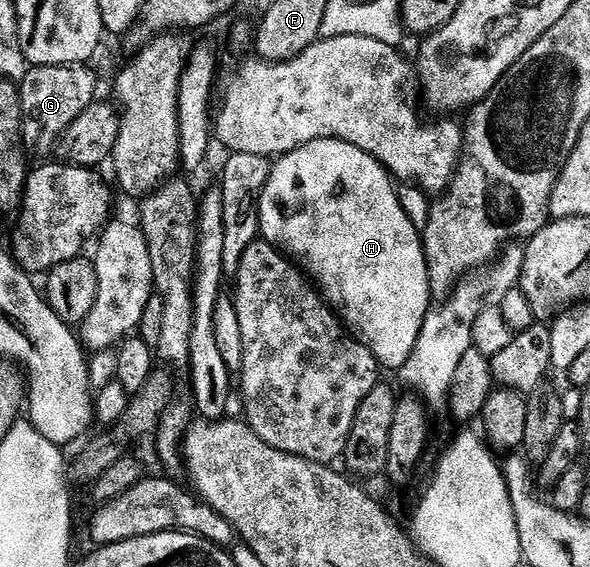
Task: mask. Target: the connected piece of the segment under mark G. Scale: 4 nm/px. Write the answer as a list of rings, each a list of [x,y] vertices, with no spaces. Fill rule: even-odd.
[[[37,65],[29,68],[28,73],[18,83],[20,106],[24,116],[24,148],[44,157],[60,141],[60,136],[71,130],[73,123],[83,113],[88,113],[88,104],[96,93],[96,77],[84,65]]]

